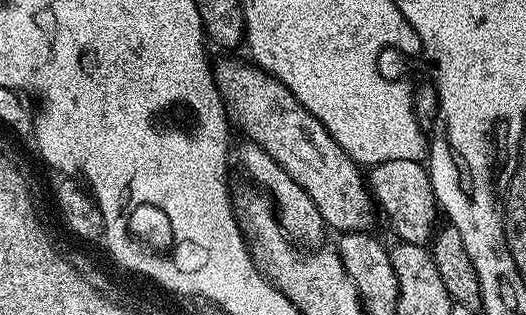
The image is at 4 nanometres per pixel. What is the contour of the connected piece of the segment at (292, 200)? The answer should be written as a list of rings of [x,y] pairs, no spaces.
[[[252,142],[244,143],[238,148],[236,145],[235,160],[237,156],[242,170],[262,188],[258,188],[262,193],[271,197],[272,203],[275,205],[277,223],[280,224],[282,232],[290,241],[296,242],[298,245],[320,245],[324,241],[321,239],[324,238],[325,232],[327,233],[327,225],[325,219],[319,214],[315,202],[311,202],[307,190],[303,190],[303,186],[299,186],[299,182],[295,182],[295,178],[291,178],[291,174],[287,174],[287,170],[283,170],[283,166],[279,166],[279,162],[275,162],[275,158],[271,158],[271,154],[267,154],[267,150],[263,150],[263,146]]]

